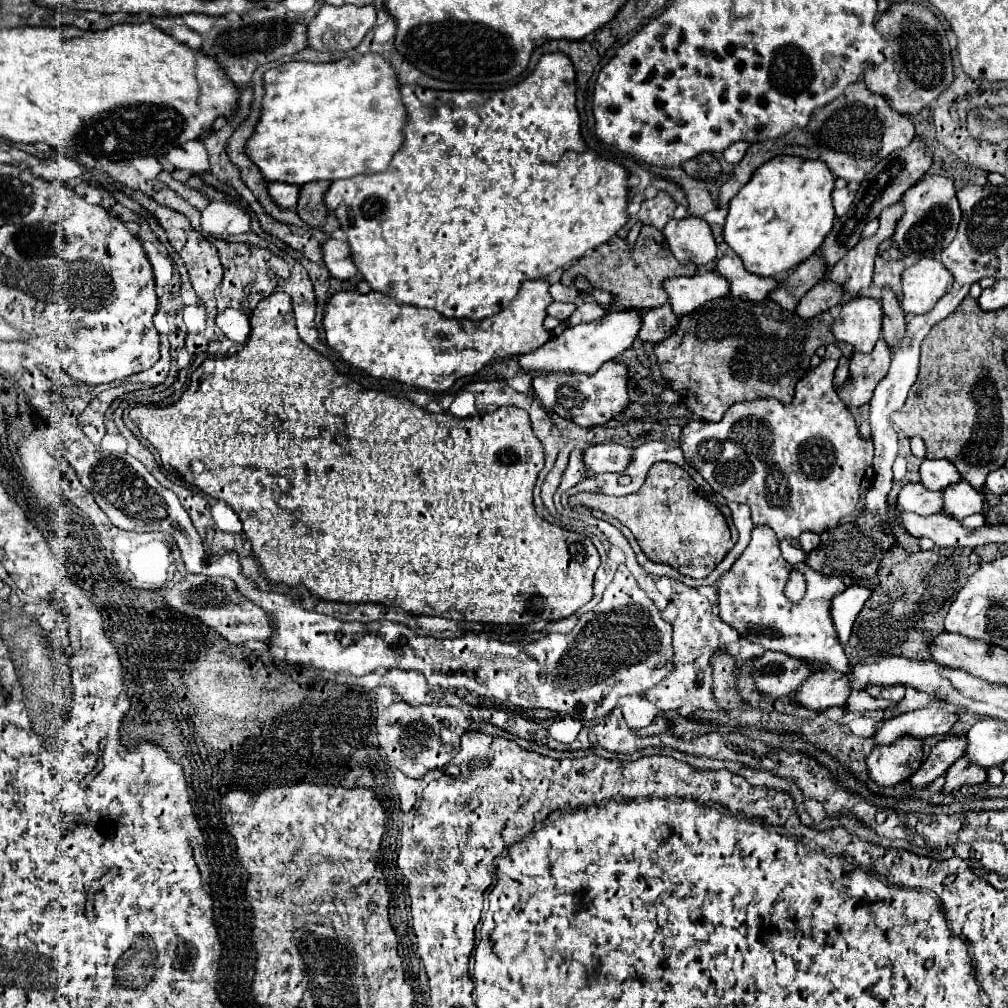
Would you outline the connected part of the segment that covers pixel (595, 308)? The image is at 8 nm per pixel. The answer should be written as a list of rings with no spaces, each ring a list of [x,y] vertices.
[[[592,302],[592,304],[580,304],[576,310],[574,310],[574,314],[568,318],[568,326],[576,326],[576,324],[584,324],[584,322],[594,322],[594,320],[598,320],[598,318],[602,318],[606,314],[606,310],[600,306],[600,304],[596,304],[596,302]]]

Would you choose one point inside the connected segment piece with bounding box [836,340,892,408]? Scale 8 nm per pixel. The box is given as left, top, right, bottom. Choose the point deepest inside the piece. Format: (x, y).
(866, 370)

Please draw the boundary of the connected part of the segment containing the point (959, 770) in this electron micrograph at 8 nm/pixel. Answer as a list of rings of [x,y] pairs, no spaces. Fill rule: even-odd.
[[[960,758],[948,768],[942,792],[950,794],[954,790],[960,790],[964,784],[974,786],[974,784],[982,784],[982,782],[986,782],[986,770],[976,764],[970,764],[966,758]]]

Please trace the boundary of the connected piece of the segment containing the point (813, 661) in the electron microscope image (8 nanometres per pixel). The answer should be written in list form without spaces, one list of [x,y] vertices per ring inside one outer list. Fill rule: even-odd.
[[[756,526],[752,530],[748,548],[720,578],[718,616],[742,638],[764,646],[764,650],[784,652],[816,670],[832,668],[836,672],[850,672],[848,658],[842,650],[830,618],[830,598],[844,588],[844,582],[836,576],[824,576],[820,572],[814,572],[812,568],[808,568],[808,564],[788,564],[780,554],[778,540],[772,528]],[[792,568],[800,570],[806,576],[808,584],[808,592],[798,604],[788,602],[784,596],[784,584]]]

